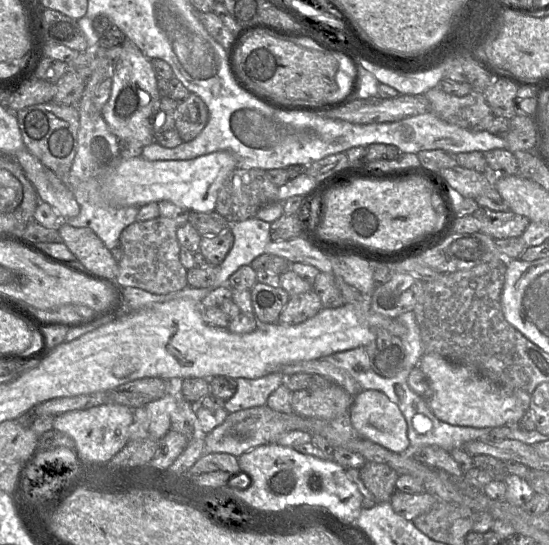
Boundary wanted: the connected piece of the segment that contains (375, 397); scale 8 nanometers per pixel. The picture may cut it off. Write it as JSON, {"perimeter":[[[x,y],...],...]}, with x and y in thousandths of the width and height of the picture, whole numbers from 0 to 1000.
{"perimeter":[[[654,716],[638,749],[638,772],[654,800],[718,829],[745,829],[747,811],[741,776],[727,747],[687,716]]]}

